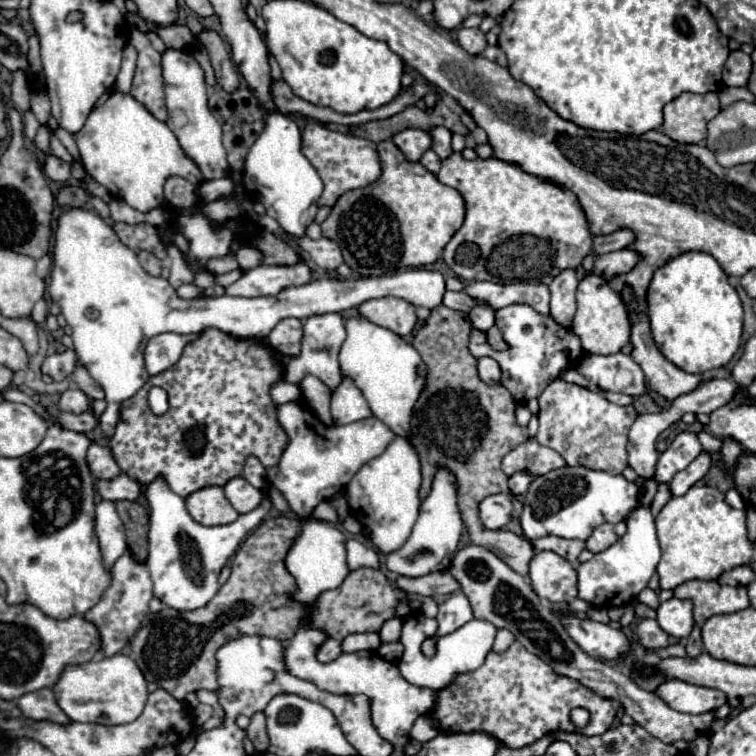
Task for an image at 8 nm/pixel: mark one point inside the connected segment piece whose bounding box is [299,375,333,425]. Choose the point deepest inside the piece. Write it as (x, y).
(317, 396)

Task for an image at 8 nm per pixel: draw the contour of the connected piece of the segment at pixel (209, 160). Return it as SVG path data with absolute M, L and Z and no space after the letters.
M167 49L163 53L163 79L165 79L165 101L167 101L167 125L175 133L185 155L201 169L205 180L222 178L229 173L225 147L221 145L221 125L211 115L205 95L205 77L197 61L189 51Z

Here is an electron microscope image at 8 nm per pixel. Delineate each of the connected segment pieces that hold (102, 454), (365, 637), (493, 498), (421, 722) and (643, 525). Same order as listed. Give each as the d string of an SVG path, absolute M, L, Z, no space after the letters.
M91 445L87 451L87 461L89 461L89 469L95 479L115 479L121 473L109 447Z
M355 633L355 635L347 635L343 639L343 651L345 653L353 653L353 651L361 651L361 649L377 649L381 645L379 635L375 633Z
M509 491L489 495L479 505L479 517L487 529L501 529L503 525L507 525L511 519L511 511L513 511L513 495Z
M421 715L421 717L415 721L415 725L413 725L411 733L409 733L409 737L415 739L415 741L419 741L419 743L425 743L425 741L437 737L437 735L439 735L439 731L435 731L435 727L433 727L433 723L429 721L427 715Z
M637 507L627 517L627 531L609 549L593 555L591 561L577 567L579 575L579 599L585 599L593 607L621 607L635 599L649 583L657 569L661 549L655 535L653 515L649 507Z

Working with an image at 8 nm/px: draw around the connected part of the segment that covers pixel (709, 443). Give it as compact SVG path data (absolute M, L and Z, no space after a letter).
M699 431L697 435L699 435L699 441L701 441L701 445L703 445L705 451L715 451L715 453L721 451L721 447L723 447L723 439L713 437L713 435L707 433L707 431Z

